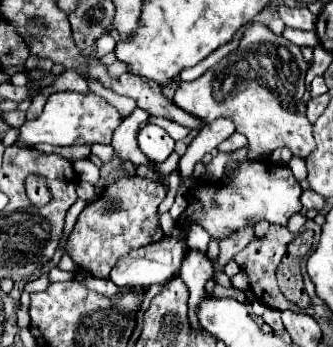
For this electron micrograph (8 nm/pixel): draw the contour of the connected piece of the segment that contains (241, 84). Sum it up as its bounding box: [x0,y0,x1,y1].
[173,24,315,160]

